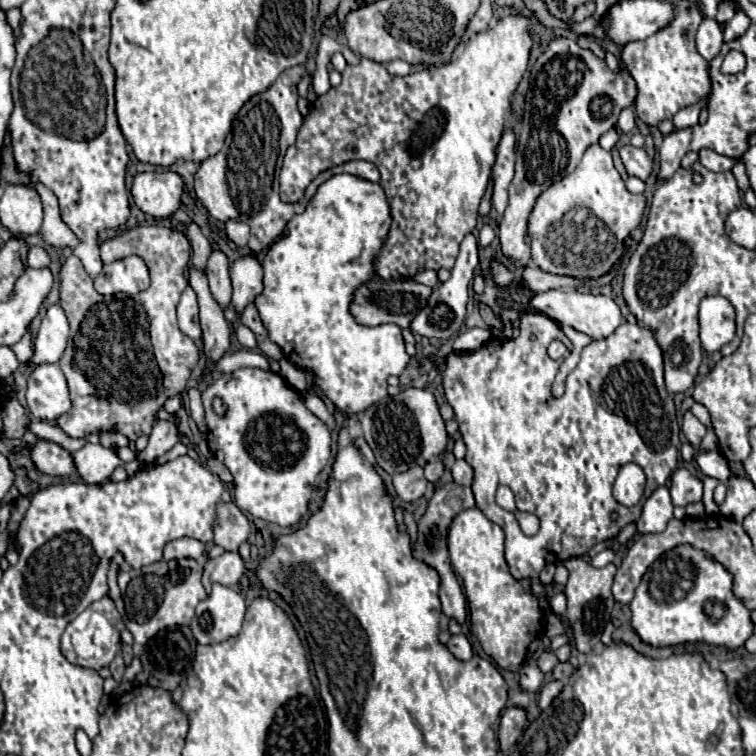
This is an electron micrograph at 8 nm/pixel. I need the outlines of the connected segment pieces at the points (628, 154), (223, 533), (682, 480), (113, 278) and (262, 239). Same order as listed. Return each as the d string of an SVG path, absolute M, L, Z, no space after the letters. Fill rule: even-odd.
M622 146L620 148L620 158L622 158L622 164L628 172L628 176L636 176L640 180L646 180L652 172L652 160L650 156L646 154L644 148L634 148L634 146Z
M220 502L214 526L214 544L224 548L226 552L236 552L238 546L248 540L248 534L248 518L238 510L238 506L234 502Z
M678 468L670 476L670 496L674 506L688 506L692 502L702 500L702 482L700 478L692 476L686 468Z
M128 256L120 262L104 266L104 270L96 278L96 290L100 294L116 294L116 292L136 294L146 290L148 284L150 284L148 268L138 256Z
M294 66L278 76L278 80L264 92L252 96L238 112L232 122L232 132L226 138L224 148L202 160L200 168L194 176L196 198L204 204L208 214L214 220L242 220L250 226L252 238L248 242L252 252L266 250L280 234L284 234L284 226L292 214L304 212L306 202L316 192L320 182L328 180L332 174L356 174L360 178L368 178L370 182L378 182L380 174L372 162L366 160L348 160L340 166L332 166L326 172L320 172L314 182L306 188L304 198L298 204L286 204L278 196L278 172L284 160L284 152L292 142L296 142L296 134L302 122L302 114L296 108L298 92L296 82L304 74L302 66Z

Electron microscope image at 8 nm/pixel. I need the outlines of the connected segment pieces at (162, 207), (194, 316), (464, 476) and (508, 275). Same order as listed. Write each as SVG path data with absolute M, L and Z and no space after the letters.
M172 170L136 174L132 184L136 206L154 218L172 216L180 208L182 192L184 178Z
M188 286L182 292L180 304L178 304L178 326L184 334L188 334L194 340L202 338L200 322L198 322L198 302L196 302L196 292L192 286Z
M456 460L456 464L452 466L452 476L454 476L454 482L456 482L456 484L470 486L470 484L472 484L474 470L470 468L470 464L468 464L466 460Z
M492 262L492 272L494 272L494 280L500 288L512 288L512 284L516 282L516 276L510 268L498 264L498 262Z

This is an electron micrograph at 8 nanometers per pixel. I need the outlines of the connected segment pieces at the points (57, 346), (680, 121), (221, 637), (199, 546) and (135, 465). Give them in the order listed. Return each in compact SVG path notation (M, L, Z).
M58 304L50 306L40 330L34 338L34 354L28 364L46 364L46 362L58 362L64 354L68 340L68 320L64 310L60 310Z
M704 98L700 104L694 104L694 106L688 106L688 108L684 108L684 110L678 110L678 112L674 114L674 118L672 118L674 126L678 126L678 128L688 128L688 126L698 124L698 114L700 114L702 106L706 106L706 104L708 104L708 98Z
M212 586L212 594L196 606L190 630L200 644L216 644L236 636L246 612L244 598L228 586Z
M178 538L178 540L172 540L164 546L164 560L174 560L174 558L202 560L204 554L206 554L204 544L196 542L194 538Z
M86 444L82 450L74 452L74 464L78 474L88 484L102 484L110 480L112 472L122 466L129 476L139 471L143 464L137 459L132 462L124 462L114 454L110 448L104 448L100 444Z

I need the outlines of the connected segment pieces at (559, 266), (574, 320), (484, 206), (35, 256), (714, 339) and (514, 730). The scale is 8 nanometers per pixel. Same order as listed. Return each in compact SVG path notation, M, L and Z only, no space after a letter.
M592 144L576 170L546 188L534 202L528 218L528 236L532 240L532 262L552 274L572 274L576 278L598 278L606 274L624 254L624 238L638 228L646 200L644 194L630 194L614 168L610 152Z
M546 290L546 292L534 294L528 302L528 308L534 312L540 312L540 314L546 314L548 318L556 320L558 324L568 324L568 326L592 336L594 340L606 338L622 322L620 308L616 306L616 302L612 298L602 296L602 294L580 292L580 290Z
M490 179L490 182L488 183L484 196L479 205L478 213L481 217L487 216L489 212L491 211L492 192L493 192L493 182L492 182L492 179Z
M32 246L28 252L28 266L34 268L46 268L50 264L50 254L42 246Z
M708 296L700 302L700 340L706 354L718 352L734 338L734 308L722 296Z
M508 706L502 712L502 720L500 720L500 728L498 728L498 742L500 742L500 750L504 754L508 754L510 748L520 738L524 724L526 724L526 712L522 708Z

